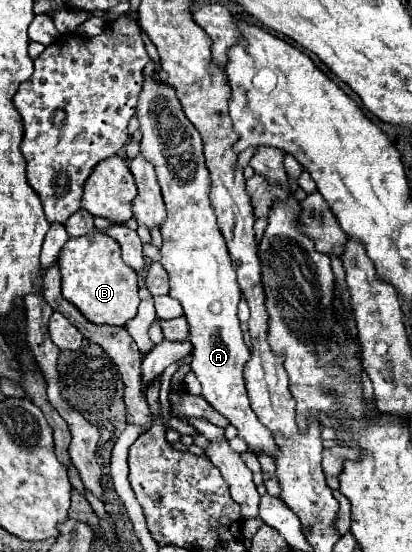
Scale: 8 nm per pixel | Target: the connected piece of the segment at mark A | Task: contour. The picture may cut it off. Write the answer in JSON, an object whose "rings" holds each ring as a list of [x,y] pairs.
{"rings":[[[154,75],[144,77],[136,117],[142,131],[140,153],[150,163],[156,163],[158,183],[168,209],[168,217],[160,227],[164,237],[160,263],[170,277],[170,297],[182,303],[184,315],[190,323],[190,341],[194,345],[190,367],[202,385],[202,397],[238,429],[238,437],[246,441],[248,451],[254,455],[266,453],[276,457],[278,447],[272,433],[256,417],[244,381],[244,365],[248,363],[250,349],[242,339],[236,315],[240,287],[230,265],[224,235],[218,229],[208,201],[210,175],[204,165],[200,133],[184,115],[176,89]]]}

